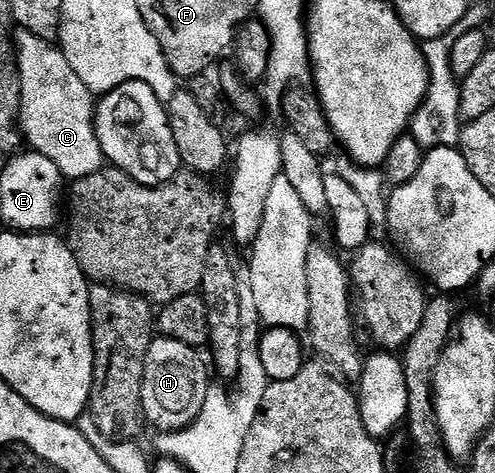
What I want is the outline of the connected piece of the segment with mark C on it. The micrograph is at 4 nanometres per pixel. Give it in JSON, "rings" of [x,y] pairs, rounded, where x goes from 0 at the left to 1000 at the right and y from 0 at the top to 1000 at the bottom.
{"rings":[[[44,63],[36,74],[34,184],[42,190],[38,277],[48,300],[53,294],[67,309],[61,313],[107,347],[109,359],[125,376],[135,374],[133,381],[166,378],[206,359],[208,326],[184,254],[184,226],[180,230],[172,220],[168,203],[156,201],[158,186],[143,173],[145,150],[121,106],[81,72]]]}

